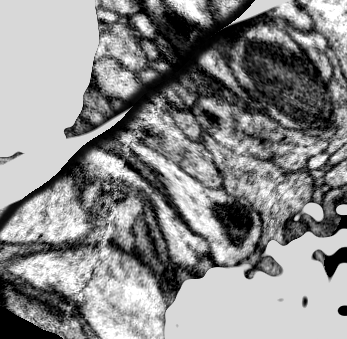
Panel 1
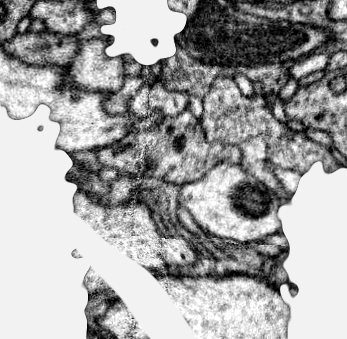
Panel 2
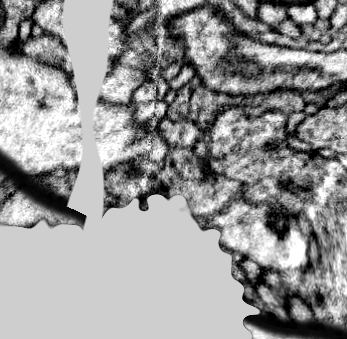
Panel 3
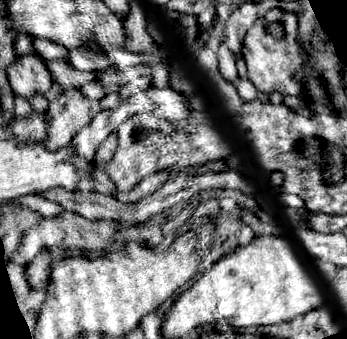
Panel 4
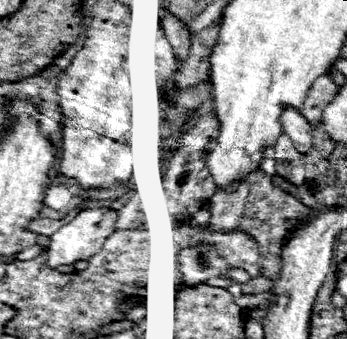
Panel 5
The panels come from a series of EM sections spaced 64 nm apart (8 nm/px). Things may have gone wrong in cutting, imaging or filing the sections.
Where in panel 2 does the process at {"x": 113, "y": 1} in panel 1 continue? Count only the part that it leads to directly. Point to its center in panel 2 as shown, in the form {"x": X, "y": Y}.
{"x": 65, "y": 15}

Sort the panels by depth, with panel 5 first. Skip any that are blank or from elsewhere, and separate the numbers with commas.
5, 3, 2, 4, 1

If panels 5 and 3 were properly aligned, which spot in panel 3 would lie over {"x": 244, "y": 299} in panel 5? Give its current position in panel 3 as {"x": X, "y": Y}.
{"x": 306, "y": 106}

